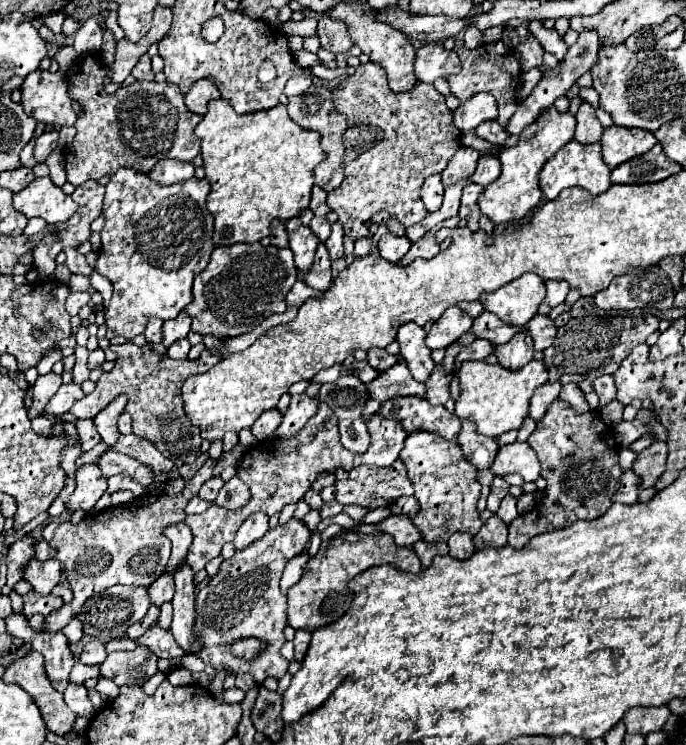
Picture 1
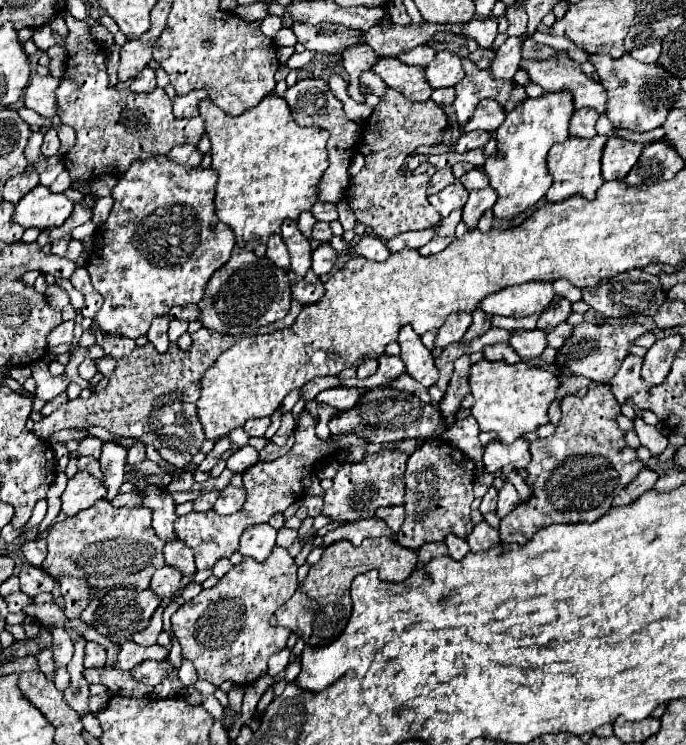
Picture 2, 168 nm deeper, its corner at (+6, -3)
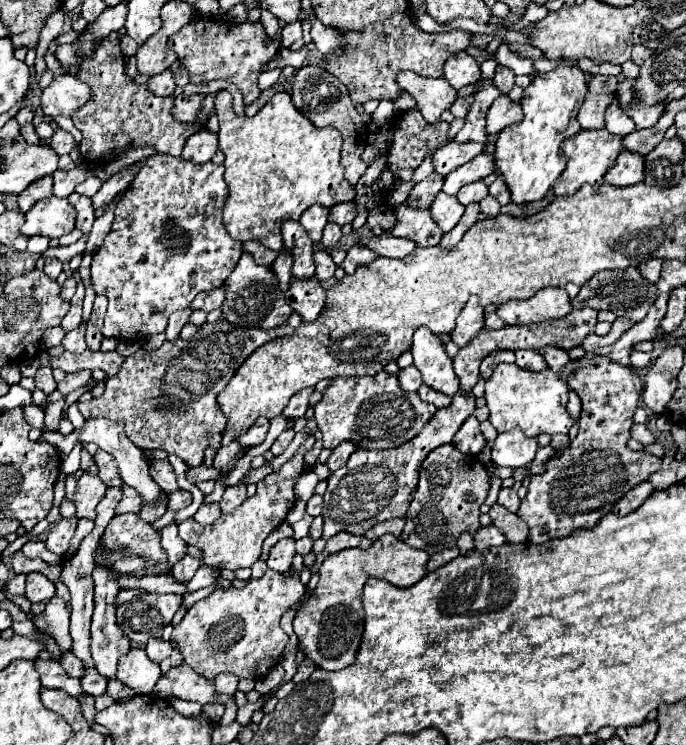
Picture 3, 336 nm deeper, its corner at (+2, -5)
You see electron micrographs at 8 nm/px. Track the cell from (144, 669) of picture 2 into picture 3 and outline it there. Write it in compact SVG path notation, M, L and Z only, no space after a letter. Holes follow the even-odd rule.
M180 665L180 667L170 669L170 673L164 675L156 683L156 687L154 687L154 695L156 697L166 699L170 693L174 697L178 697L178 699L198 701L202 705L216 703L216 697L218 697L214 681L198 675L188 665Z

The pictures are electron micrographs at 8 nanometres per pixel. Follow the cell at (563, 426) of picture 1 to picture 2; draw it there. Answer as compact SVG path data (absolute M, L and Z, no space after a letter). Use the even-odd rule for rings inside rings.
M592 383L586 397L566 397L560 401L562 419L554 435L530 443L532 461L526 469L534 487L524 505L516 507L500 521L504 543L526 545L532 535L552 523L594 523L612 507L612 497L620 493L642 469L636 451L624 443L624 431L616 425L620 405L606 383Z

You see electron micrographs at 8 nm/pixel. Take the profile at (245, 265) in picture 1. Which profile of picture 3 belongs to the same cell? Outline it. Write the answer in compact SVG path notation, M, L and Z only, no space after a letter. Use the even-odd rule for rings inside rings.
M242 253L236 269L228 277L228 299L222 307L222 317L238 327L274 329L292 315L292 307L284 303L284 293L276 283L276 275L268 267L260 267L248 253Z

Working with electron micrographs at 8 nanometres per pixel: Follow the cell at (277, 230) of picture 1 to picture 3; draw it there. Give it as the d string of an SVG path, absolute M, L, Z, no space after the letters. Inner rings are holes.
M280 251L278 257L276 257L276 261L274 261L272 271L276 273L278 285L280 285L282 291L288 291L288 287L292 283L292 271L290 271L290 267L292 267L292 257L286 251Z

